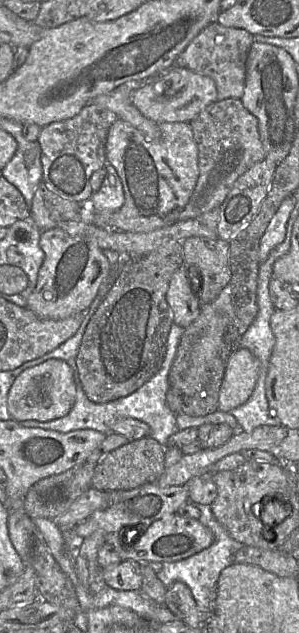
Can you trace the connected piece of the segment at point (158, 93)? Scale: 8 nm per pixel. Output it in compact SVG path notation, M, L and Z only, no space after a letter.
M173 66L169 71L142 86L131 96L132 104L146 117L157 123L190 122L205 107L218 101L217 89L212 78L189 69Z

